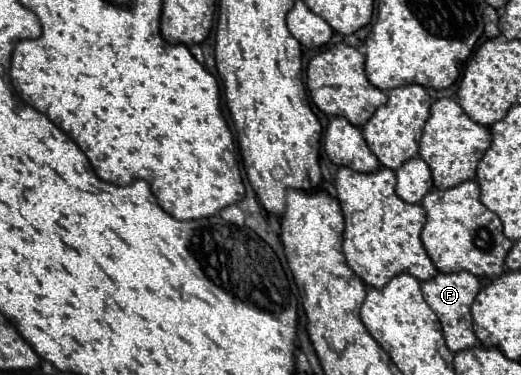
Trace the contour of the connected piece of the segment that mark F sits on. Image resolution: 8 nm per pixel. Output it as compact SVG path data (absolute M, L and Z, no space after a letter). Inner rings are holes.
M450 272L450 274L436 274L434 278L422 282L422 294L426 304L436 312L442 330L444 330L444 338L446 338L446 346L452 352L460 352L466 348L472 348L478 344L478 338L472 330L472 314L470 314L470 304L474 302L476 294L480 290L480 280L470 274L470 272Z

